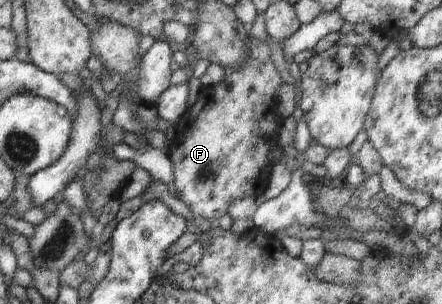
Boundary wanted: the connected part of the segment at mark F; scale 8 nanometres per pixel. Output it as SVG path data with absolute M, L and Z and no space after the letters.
M248 35L247 60L243 61L240 69L224 68L224 79L211 87L203 87L194 105L186 111L168 152L173 165L177 195L195 216L217 223L218 219L227 213L233 201L265 192L271 169L276 163L274 159L269 158L275 141L272 137L268 137L268 141L264 139L260 123L266 115L266 107L274 107L274 99L277 99L274 113L281 116L278 111L278 90L282 84L280 72L276 70L272 60L270 46L264 39L259 40Z

